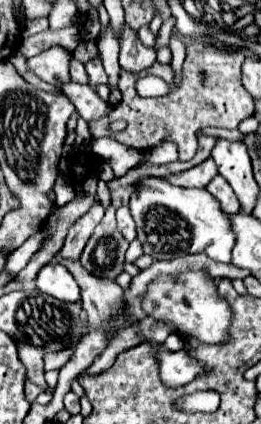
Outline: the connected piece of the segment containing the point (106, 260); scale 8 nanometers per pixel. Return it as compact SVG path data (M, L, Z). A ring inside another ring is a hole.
M110 206L106 208L102 222L96 226L92 238L88 240L80 262L92 276L116 280L124 272L126 250L128 240L122 238L114 218L114 206Z

